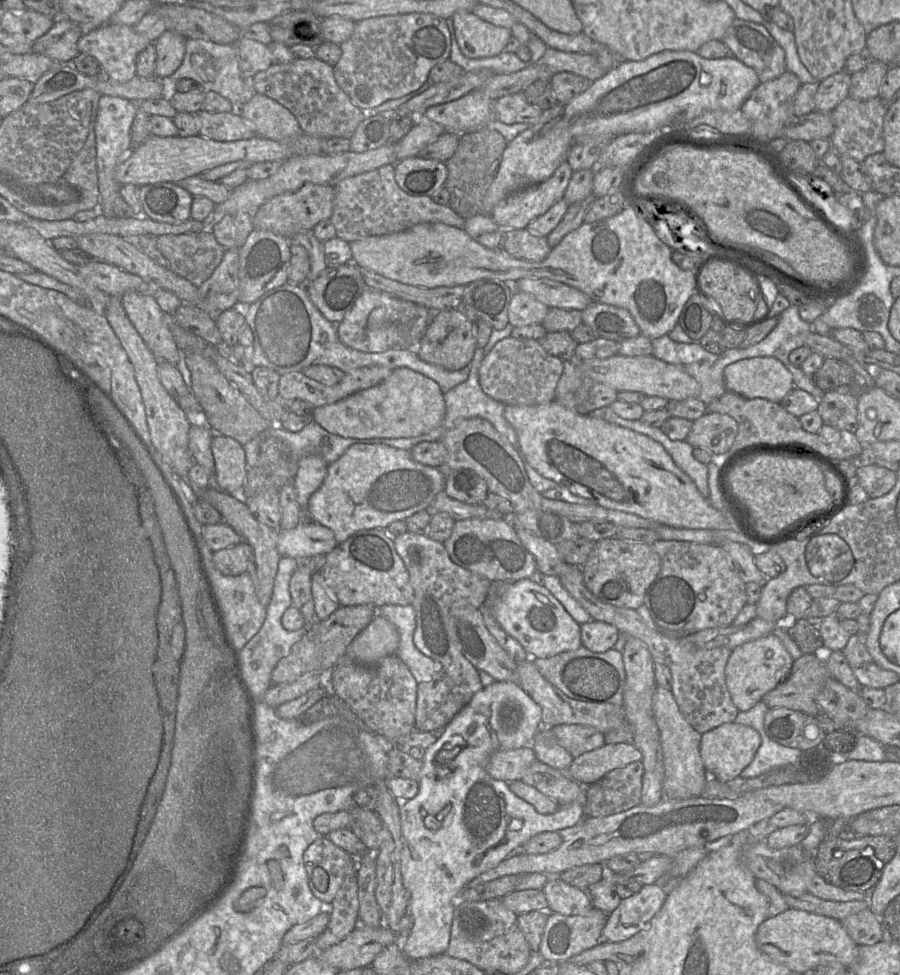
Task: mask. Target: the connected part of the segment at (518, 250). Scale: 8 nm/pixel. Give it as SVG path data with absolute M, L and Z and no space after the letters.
M512 229L505 233L504 249L517 259L539 262L551 252L547 238L531 234L527 229Z

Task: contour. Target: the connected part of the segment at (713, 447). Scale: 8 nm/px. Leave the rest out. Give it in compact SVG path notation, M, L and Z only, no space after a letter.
M707 412L693 422L686 441L694 448L704 448L715 458L728 452L738 433L738 423L726 414Z

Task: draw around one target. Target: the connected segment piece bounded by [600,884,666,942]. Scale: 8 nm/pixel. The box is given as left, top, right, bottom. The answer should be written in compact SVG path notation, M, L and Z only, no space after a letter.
M656 884L643 885L639 892L621 899L619 905L607 915L600 942L622 942L648 929L665 899L666 894Z

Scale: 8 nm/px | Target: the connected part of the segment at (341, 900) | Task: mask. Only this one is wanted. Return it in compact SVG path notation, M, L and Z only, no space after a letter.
M357 871L348 873L331 905L326 929L316 938L317 953L338 944L359 925Z

